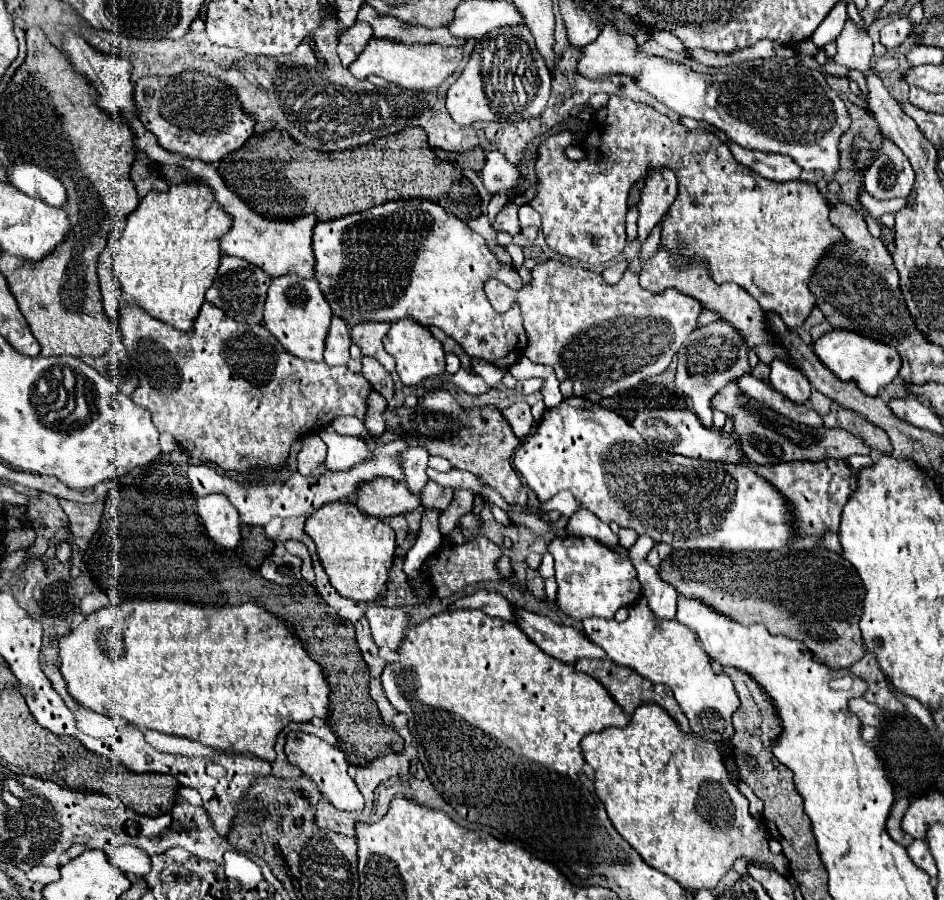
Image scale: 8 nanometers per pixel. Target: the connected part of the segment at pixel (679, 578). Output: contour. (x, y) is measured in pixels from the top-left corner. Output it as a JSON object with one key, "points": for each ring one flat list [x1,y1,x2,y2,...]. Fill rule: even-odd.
{"points":[[681,548,661,562,659,578,669,582,685,598,701,600,715,612,721,612,739,624,763,624,771,634,799,640,809,648,809,652,813,652,817,662,827,664,831,670,847,668,863,656,859,620,863,612,865,588,855,568,843,556,837,556,825,548,803,552,793,552,787,548,769,552,693,552]]}

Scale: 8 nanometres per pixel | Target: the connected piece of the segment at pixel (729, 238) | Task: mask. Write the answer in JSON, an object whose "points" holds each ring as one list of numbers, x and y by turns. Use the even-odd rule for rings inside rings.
{"points":[[611,96,611,98,609,98,609,102,607,102,607,106,605,106,605,108,601,108,601,110,597,110,597,112,595,112,595,114,593,114,593,120,591,120,591,124,593,124,593,130,595,130,595,136,597,136,597,138,587,138,587,140,585,140,585,142,583,142,583,144,579,144,579,142,577,142,577,140,575,140,575,136,573,136,573,134,571,134,571,132,567,132,567,130,563,130,563,132,559,132,559,134,555,134,555,136,549,136,549,138,547,138,547,140,545,140,545,142,543,142,543,144,541,144,541,146,539,146,539,156,537,156,537,162,535,162,535,172,537,172,537,194,535,194,535,196,533,196,533,198,531,198,531,200,527,200,527,204,529,204,529,206,533,206,533,208,535,208,535,210,537,210,537,212,539,212,539,214,541,214,541,218,543,218,543,234,545,234,545,242,547,242,547,244,549,244,549,248,551,248,551,250,553,250,553,252,557,252,557,254,561,254,561,256,567,256,567,258,573,258,573,260,581,260,581,262,583,262,583,264,585,264,585,266,603,266,603,264,607,264,607,262,611,262,611,260,613,260,613,258,615,258,615,256,619,256,619,254,621,254,621,252,622,252,622,250,623,250,623,249,624,249,624,247,625,247,625,245,626,245,626,243,627,243,627,234,626,234,626,214,627,214,627,211,628,211,628,208,629,208,629,206,628,206,628,196,629,196,629,190,631,190,631,186,633,186,633,184,635,184,635,182,639,182,639,180,643,180,643,178,647,178,647,176,649,176,649,174,651,174,651,170,655,170,655,168,661,168,661,166,663,166,663,168,669,168,669,170,673,170,673,172,675,172,675,176,677,176,677,180,679,180,679,196,677,196,677,202,675,202,675,204,673,204,673,206,671,206,671,210,669,210,669,214,667,214,667,218,665,218,665,220,663,220,663,228,661,228,661,244,663,244,663,246,665,246,665,248,667,248,667,252,669,252,669,254,671,254,671,264,673,264,673,266,675,266,675,268,683,268,683,260,685,260,685,258,691,258,691,260,693,260,693,262,695,262,695,264,699,264,699,262,705,262,705,264,707,264,707,272,709,272,709,276,711,276,711,280,715,280,715,282,717,282,717,284,725,284,725,282,735,282,735,284,737,284,737,286,741,286,741,288,743,288,743,290,747,290,747,292,749,292,749,294,751,294,751,296,753,296,753,298,755,298,755,300,757,300,757,302,759,302,759,304,761,304,761,308,763,308,763,310,765,310,765,312,775,312,775,314,779,314,779,316,781,316,781,320,783,320,783,322,785,322,785,326,787,326,787,328,791,328,791,330,793,330,793,328,797,328,797,326,799,326,799,324,803,324,803,322,805,322,805,318,807,318,807,316,809,316,809,312,811,312,811,308,813,308,813,306,815,306,815,296,813,296,813,294,811,294,811,292,809,292,809,288,807,288,807,284,809,284,809,278,811,278,811,272,813,272,813,268,815,268,815,266,817,266,817,262,819,262,819,258,821,258,821,256,823,256,823,254,825,254,825,252,827,252,827,250,829,250,829,246,833,246,833,244,835,244,835,242,837,242,837,240,841,240,841,236,843,236,843,234,841,234,841,232,839,232,839,230,837,230,837,228,835,228,835,226,833,226,833,224,831,224,831,222,829,222,829,202,827,202,827,198,825,198,825,196,823,196,823,194,821,194,821,192,819,192,819,190,817,190,817,188,815,188,815,184,809,184,809,182,801,182,801,180,797,180,797,182,773,182,773,180,765,180,765,178,763,178,763,176,757,176,757,174,755,174,755,172,753,172,753,170,749,170,749,168,743,168,743,164,737,164,737,160,735,160,735,158,733,158,733,154,731,154,731,152,729,152,729,146,727,146,727,144,723,144,723,142,721,142,721,140,719,140,719,138,715,138,715,136,713,136,713,134,709,134,709,132,699,132,699,130,689,130,689,128,685,128,685,126,683,126,683,124,681,124,681,122,675,122,675,120,671,120,671,118,669,118,669,116,665,116,665,114,661,114,661,112,657,112,657,110,655,110,655,108,653,108,653,106,647,106,647,104,639,104,639,102,633,102,633,100,629,100,629,98,619,98,619,96],[577,144,579,144,579,146,581,146,581,148,583,148,583,150,585,150,585,152,587,152,587,156,585,156,585,158,581,158,581,160,567,160,567,158,565,158,565,152,563,152,563,150,565,150,565,148,567,148,567,146,577,146]]}

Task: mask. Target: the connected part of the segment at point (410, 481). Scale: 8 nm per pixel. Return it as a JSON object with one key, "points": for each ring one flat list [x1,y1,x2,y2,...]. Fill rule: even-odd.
{"points":[[409,448,401,454,401,470,405,474,405,482,411,488,411,492,419,492,419,488,425,486,427,460,429,460,429,454,421,448]]}

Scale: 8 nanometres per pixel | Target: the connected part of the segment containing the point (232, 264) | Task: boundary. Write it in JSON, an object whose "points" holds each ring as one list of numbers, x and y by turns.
{"points":[[221,256,217,276,207,290,207,302,215,304,223,312,227,312,233,320,237,322,247,322,247,324,261,324,263,322,263,304,267,296,271,278,261,272,261,268,233,256]]}

